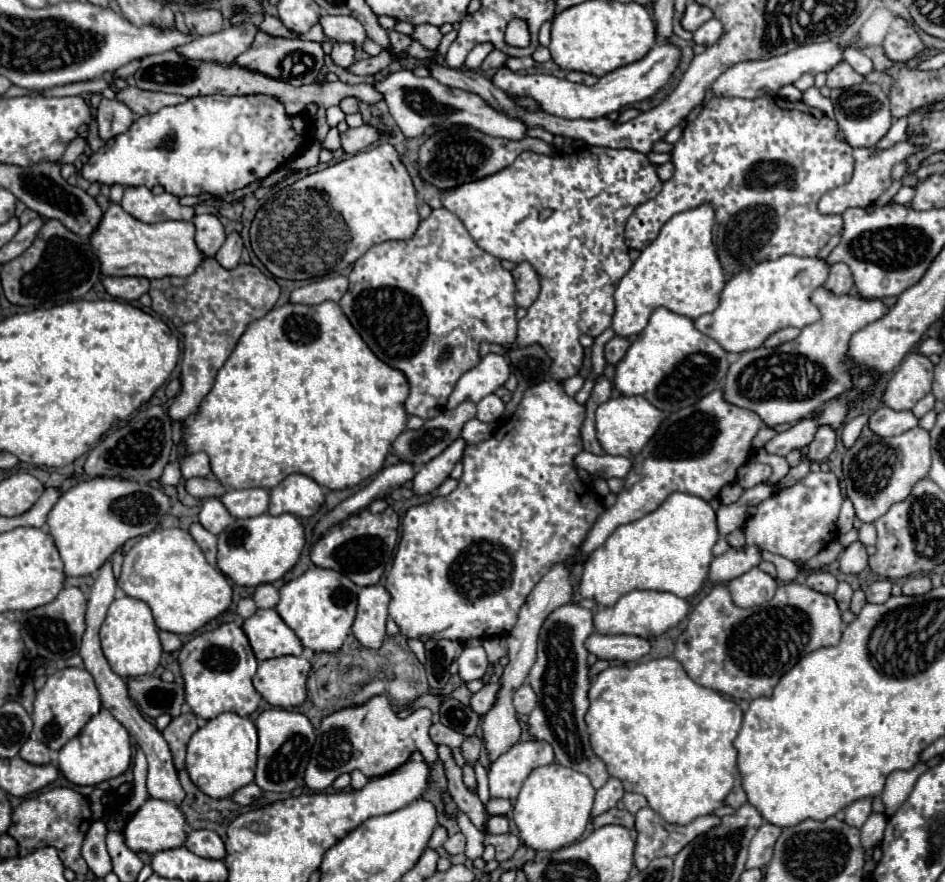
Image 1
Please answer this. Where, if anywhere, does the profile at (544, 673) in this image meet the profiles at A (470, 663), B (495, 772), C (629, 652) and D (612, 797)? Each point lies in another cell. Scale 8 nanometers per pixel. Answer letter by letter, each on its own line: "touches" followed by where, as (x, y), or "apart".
A: apart
B: touches (548, 743)
C: touches (586, 640)
D: touches (604, 783)

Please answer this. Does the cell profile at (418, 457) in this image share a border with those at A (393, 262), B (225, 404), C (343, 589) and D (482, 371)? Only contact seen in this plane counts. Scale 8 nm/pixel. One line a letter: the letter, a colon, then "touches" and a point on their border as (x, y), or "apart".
A: touches (435, 416)
B: touches (395, 439)
C: apart
D: touches (462, 402)

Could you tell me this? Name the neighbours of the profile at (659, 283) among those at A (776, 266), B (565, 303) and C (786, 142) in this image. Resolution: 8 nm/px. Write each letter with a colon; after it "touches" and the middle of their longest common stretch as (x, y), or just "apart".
A: touches (717, 303)
B: touches (614, 292)
C: touches (712, 232)

